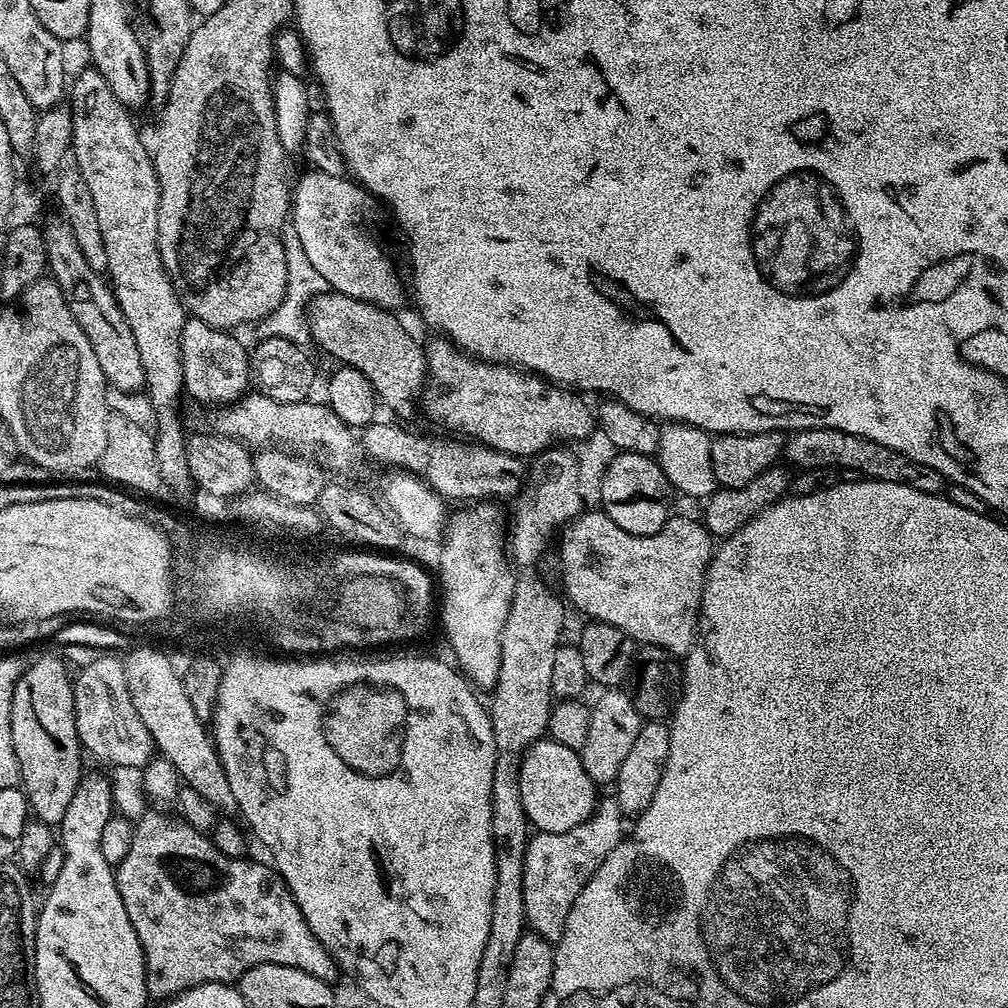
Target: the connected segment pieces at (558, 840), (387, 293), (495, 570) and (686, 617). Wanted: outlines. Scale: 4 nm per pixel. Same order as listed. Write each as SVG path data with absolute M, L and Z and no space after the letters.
M615 798L601 799L590 819L565 832L537 831L529 835L524 855L522 898L527 927L543 940L555 942L562 938L570 906L574 898L590 882L594 870L606 862L606 854L614 850L626 835L626 817Z
M308 170L296 184L294 184L290 198L290 226L298 234L302 243L302 250L306 258L313 263L314 270L321 274L331 291L346 294L347 297L358 298L376 307L388 311L397 311L406 300L406 290L398 282L398 274L393 262L382 252L379 244L356 223L354 218L362 217L366 210L374 205L373 197L364 191L357 181L346 176L324 174L315 170Z
M476 502L471 506L464 506L461 512L453 511L450 519L446 525L446 531L442 537L442 545L444 549L440 552L440 580L438 576L438 584L444 587L444 601L439 601L438 604L438 620L444 623L444 636L448 639L448 644L452 647L452 652L456 655L455 663L458 665L459 671L463 673L465 677L477 689L488 688L487 690L495 689L496 679L498 678L498 670L500 669L500 659L502 658L502 630L506 626L506 618L510 614L510 606L512 605L512 599L514 594L518 591L518 579L512 573L513 565L510 563L509 553L506 551L506 528L504 532L504 516L500 513L501 505L496 502Z
M588 510L577 516L571 524L567 525L559 533L558 544L559 540L560 580L564 583L562 596L571 607L573 604L582 615L588 616L584 618L587 618L589 621L614 626L618 630L625 632L626 635L631 636L633 640L639 642L641 645L662 649L662 651L668 653L669 657L683 658L688 655L688 651L692 649L692 645L695 644L698 635L698 621L701 617L700 600L704 597L704 576L708 572L708 563L712 561L714 555L714 537L699 519L691 520L688 516L673 514L669 516L668 521L662 526L662 530L658 530L649 536L635 536L626 530L622 530L622 526L615 524L603 510L596 510L596 512Z

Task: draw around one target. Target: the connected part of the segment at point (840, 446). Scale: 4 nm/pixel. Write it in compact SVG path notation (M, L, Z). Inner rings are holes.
M803 428L787 437L784 445L783 459L793 469L813 470L812 468L845 468L848 474L859 474L870 480L885 480L908 484L914 490L922 490L922 494L941 495L945 491L946 481L934 466L922 466L922 462L914 462L898 450L890 450L865 436L855 436L839 432L833 428Z

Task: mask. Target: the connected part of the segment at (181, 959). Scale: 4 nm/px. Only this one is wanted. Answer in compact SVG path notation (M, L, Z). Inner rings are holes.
M145 811L135 825L144 828L140 832L144 844L130 846L132 860L115 865L114 871L122 906L126 906L126 914L144 951L146 986L153 1001L169 1000L199 984L232 984L246 970L259 964L294 966L319 980L335 981L336 960L314 938L298 902L275 867L251 858L225 857L207 835L160 812Z

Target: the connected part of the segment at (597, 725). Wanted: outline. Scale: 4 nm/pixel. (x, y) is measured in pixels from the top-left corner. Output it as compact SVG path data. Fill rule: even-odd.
M604 690L599 693L596 704L591 705L590 731L586 744L579 750L582 766L586 766L586 774L597 786L615 785L618 770L622 770L622 762L630 754L634 742L638 739L638 730L642 723L641 709L635 699L624 690Z

